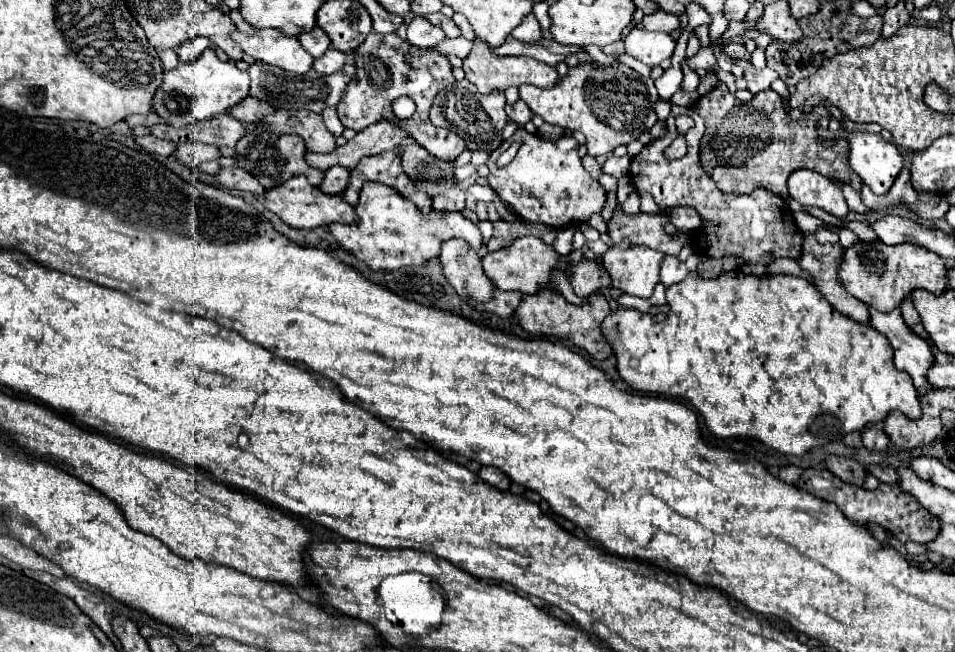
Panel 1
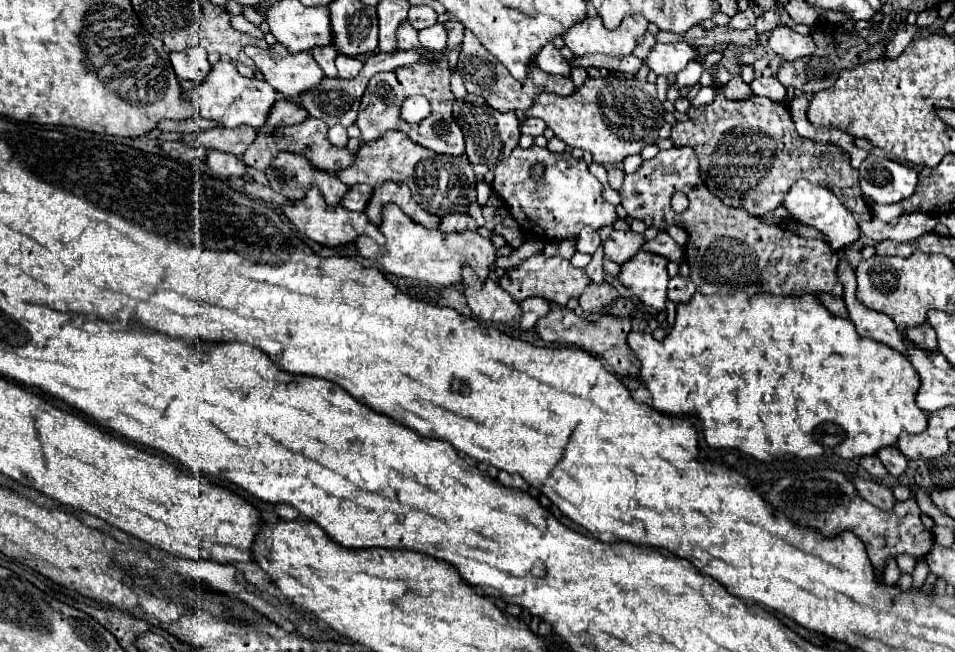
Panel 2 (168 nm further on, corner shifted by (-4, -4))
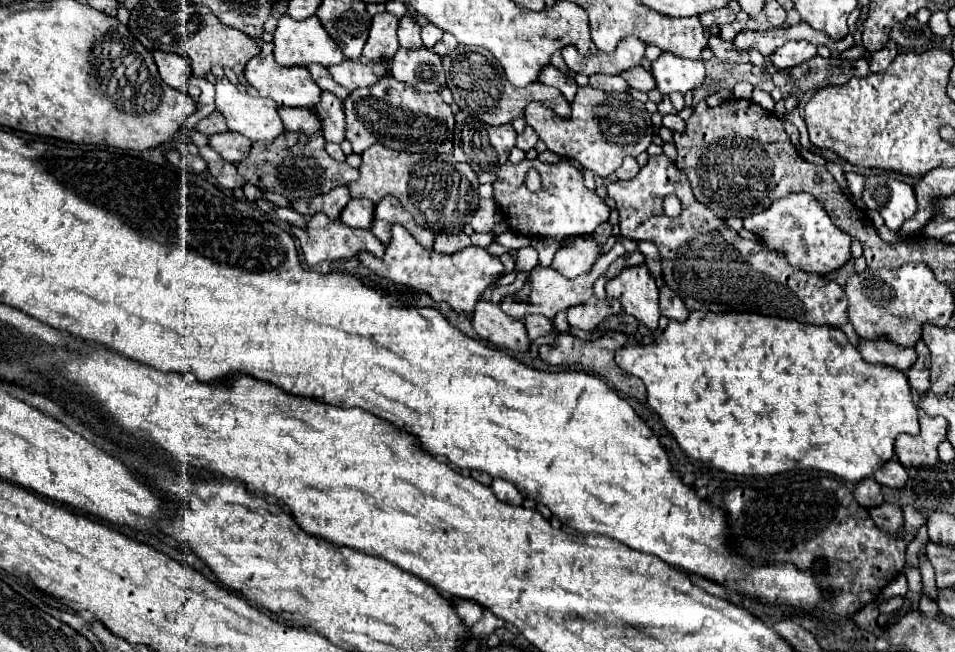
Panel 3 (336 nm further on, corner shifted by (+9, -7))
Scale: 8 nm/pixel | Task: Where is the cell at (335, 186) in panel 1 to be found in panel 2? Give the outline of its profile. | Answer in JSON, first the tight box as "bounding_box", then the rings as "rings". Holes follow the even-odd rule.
{"bounding_box":[341,185,373,211],"rings":[[[355,185],[349,189],[349,193],[343,197],[341,207],[349,209],[349,211],[365,211],[369,199],[373,195],[373,189],[369,185]]]}

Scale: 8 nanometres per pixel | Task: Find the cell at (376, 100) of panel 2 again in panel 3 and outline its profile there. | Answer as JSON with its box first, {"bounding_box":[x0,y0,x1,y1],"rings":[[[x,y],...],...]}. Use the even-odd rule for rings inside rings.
{"bounding_box":[344,74,454,154],"rings":[[[386,74],[378,84],[370,88],[356,88],[344,100],[346,112],[346,140],[356,154],[364,152],[372,144],[384,144],[400,152],[426,152],[448,154],[452,148],[454,112],[442,100],[438,92],[418,92],[406,82],[398,82]]]}

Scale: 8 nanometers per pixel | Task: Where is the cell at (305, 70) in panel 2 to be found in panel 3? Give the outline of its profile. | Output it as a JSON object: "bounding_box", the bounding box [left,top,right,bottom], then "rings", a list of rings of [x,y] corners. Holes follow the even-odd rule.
{"bounding_box":[244,44,322,108],"rings":[[[260,44],[260,46],[262,46],[262,52],[254,58],[250,58],[246,68],[244,68],[246,80],[258,90],[258,94],[272,98],[278,106],[310,108],[310,104],[318,104],[318,96],[322,90],[314,84],[308,68],[306,66],[280,66],[274,60],[272,44]]]}

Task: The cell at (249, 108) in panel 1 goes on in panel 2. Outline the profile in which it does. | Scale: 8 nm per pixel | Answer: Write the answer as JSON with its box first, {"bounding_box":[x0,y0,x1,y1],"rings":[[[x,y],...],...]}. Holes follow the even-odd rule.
{"bounding_box":[267,99,307,127],"rings":[[[283,99],[283,101],[277,101],[271,115],[269,115],[269,121],[267,125],[271,127],[281,127],[281,125],[295,125],[295,123],[303,123],[307,119],[307,111],[291,101],[291,99]]]}

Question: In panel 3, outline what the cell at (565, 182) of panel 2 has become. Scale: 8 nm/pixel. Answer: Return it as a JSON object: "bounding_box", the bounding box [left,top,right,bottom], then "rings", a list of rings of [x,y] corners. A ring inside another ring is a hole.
{"bounding_box":[494,158,610,242],"rings":[[[524,158],[520,164],[506,162],[496,170],[494,186],[494,202],[506,212],[506,222],[512,230],[524,236],[552,238],[562,242],[572,236],[586,236],[596,230],[598,224],[608,220],[610,208],[604,200],[584,186],[582,174],[568,162],[544,164],[538,158]],[[528,168],[536,168],[542,176],[542,188],[538,192],[530,192],[524,186],[524,174]]]}

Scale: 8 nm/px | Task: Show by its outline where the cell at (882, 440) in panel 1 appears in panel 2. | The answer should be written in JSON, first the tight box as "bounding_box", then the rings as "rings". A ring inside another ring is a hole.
{"bounding_box":[877,447,907,477],"rings":[[[885,447],[885,449],[881,449],[881,451],[877,453],[877,457],[881,459],[881,463],[885,465],[885,469],[887,469],[893,477],[903,475],[905,469],[907,469],[907,457],[905,457],[899,449],[895,449],[895,447]]]}

